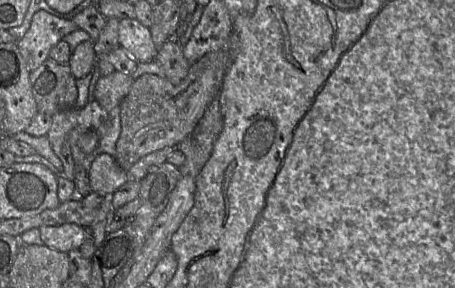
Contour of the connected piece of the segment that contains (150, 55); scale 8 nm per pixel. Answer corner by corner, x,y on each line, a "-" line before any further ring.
136,18
119,21
119,43
138,63
156,59
158,48
153,43
150,29

